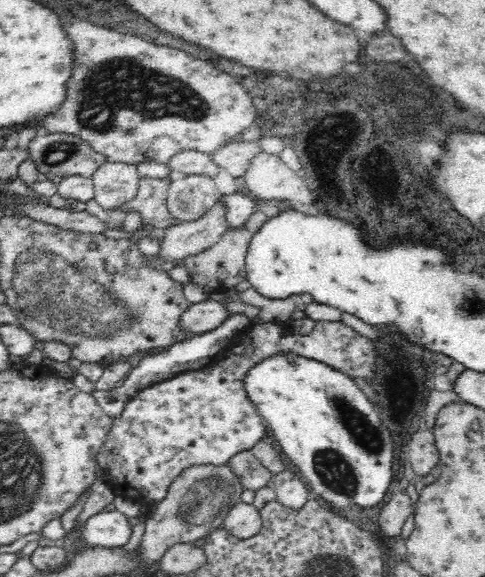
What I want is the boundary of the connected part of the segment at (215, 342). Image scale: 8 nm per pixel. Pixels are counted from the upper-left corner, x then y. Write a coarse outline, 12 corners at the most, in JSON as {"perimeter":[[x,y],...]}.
{"perimeter":[[225,319],[200,337],[138,359],[120,387],[90,394],[114,417],[130,393],[200,370],[251,321]]}

